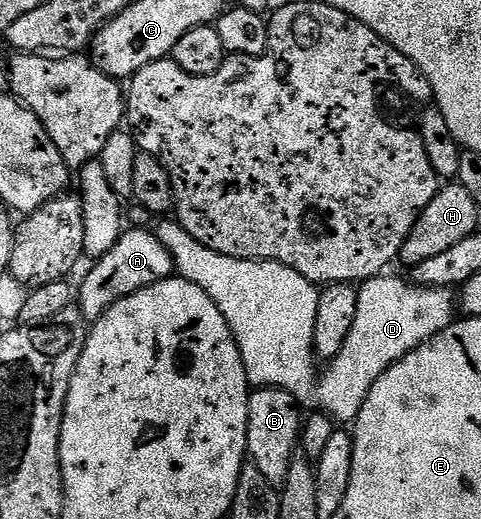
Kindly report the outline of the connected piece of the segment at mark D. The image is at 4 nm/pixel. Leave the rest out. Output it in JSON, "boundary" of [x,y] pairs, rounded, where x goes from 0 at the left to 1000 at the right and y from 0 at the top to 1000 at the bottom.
{"boundary":[[[335,424],[322,435],[328,462],[356,486],[366,526],[397,547],[422,555],[430,570],[464,601],[464,617],[480,632],[489,647],[489,663],[497,671],[497,686],[505,686],[505,709],[514,717],[520,738],[528,746],[568,744],[574,751],[595,751],[613,763],[628,784],[640,786],[653,775],[661,792],[709,817],[732,815],[755,786],[755,771],[763,771],[763,755],[838,686],[857,674],[869,674],[888,655],[896,655],[913,640],[921,640],[946,618],[946,566],[940,557],[906,551],[871,551],[857,541],[840,543],[834,536],[800,536],[786,532],[748,545],[746,601],[738,601],[738,624],[730,632],[730,647],[713,663],[705,686],[688,694],[692,713],[684,713],[659,736],[659,713],[651,707],[651,642],[655,640],[655,601],[659,599],[661,553],[642,543],[613,516],[597,516],[578,505],[547,505],[532,497],[482,497],[464,493],[405,462],[397,447],[389,447],[366,424]]]}

